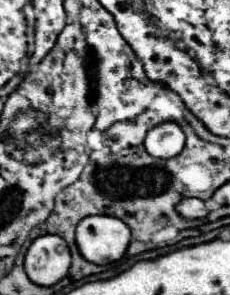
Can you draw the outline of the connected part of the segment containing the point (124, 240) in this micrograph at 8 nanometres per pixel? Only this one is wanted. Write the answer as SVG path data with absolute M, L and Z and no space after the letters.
M89 215L77 225L77 247L87 261L97 265L121 259L129 241L129 227L113 215Z

